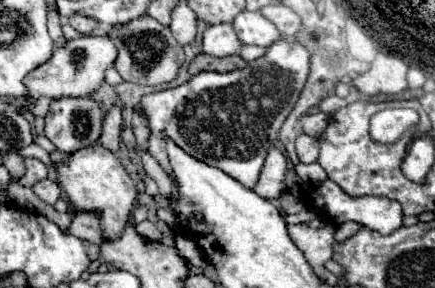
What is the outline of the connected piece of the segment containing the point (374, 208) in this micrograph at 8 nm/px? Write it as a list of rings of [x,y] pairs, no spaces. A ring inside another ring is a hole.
[[[326,180],[324,184],[316,186],[310,190],[310,204],[314,208],[320,208],[322,214],[330,220],[330,222],[336,222],[336,224],[342,224],[346,220],[354,220],[370,230],[376,230],[380,234],[392,234],[396,228],[402,226],[402,220],[404,220],[404,212],[402,212],[402,206],[398,200],[390,200],[390,198],[384,198],[384,196],[348,196],[342,188],[338,188],[338,184],[334,184],[332,180]]]

